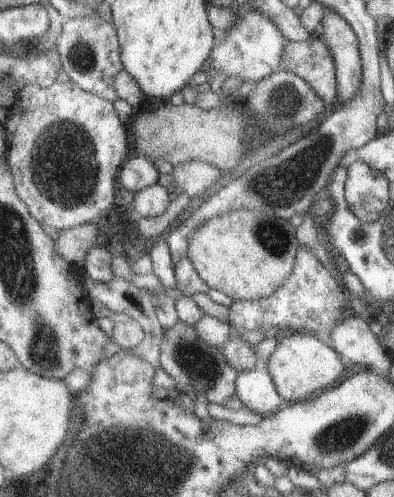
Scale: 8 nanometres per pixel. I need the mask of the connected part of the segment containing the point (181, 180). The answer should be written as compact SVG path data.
M202 161L173 165L171 173L174 175L177 188L191 199L195 196L206 196L206 190L214 186L222 176L219 168Z

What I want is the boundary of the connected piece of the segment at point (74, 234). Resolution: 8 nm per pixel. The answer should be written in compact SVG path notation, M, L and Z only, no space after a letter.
M97 221L79 227L62 229L54 241L56 252L62 255L69 264L83 266L85 256L92 247L98 244Z

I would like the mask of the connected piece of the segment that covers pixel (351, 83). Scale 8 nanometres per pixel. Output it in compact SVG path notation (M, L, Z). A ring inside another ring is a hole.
M326 9L322 38L333 56L336 67L337 98L346 104L362 84L362 65L359 46L353 28L335 11Z

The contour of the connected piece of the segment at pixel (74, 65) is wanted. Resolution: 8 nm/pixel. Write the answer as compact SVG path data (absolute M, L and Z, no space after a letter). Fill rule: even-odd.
M97 10L88 15L68 19L55 40L61 66L82 90L94 93L109 101L119 98L113 85L114 77L123 69L120 60L119 40L113 22L105 20Z

